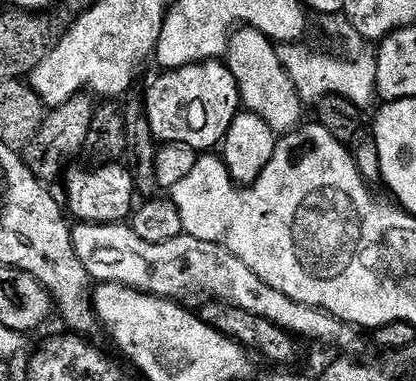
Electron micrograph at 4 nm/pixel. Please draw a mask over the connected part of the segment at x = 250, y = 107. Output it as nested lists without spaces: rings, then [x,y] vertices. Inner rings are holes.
[[[247,25],[233,30],[228,40],[226,64],[236,79],[245,112],[256,114],[275,133],[288,133],[301,126],[300,114],[306,110],[305,104],[282,65],[277,44],[271,39]]]

